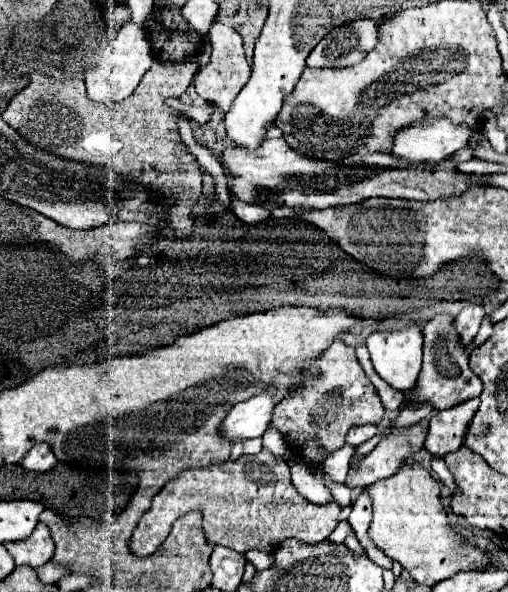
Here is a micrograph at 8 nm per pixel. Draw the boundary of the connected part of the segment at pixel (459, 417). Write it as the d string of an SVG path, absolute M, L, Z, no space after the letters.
M479 398L459 404L459 408L449 408L437 412L429 422L429 434L425 440L425 450L431 456L443 458L449 452L455 452L463 446L467 428L479 408Z

